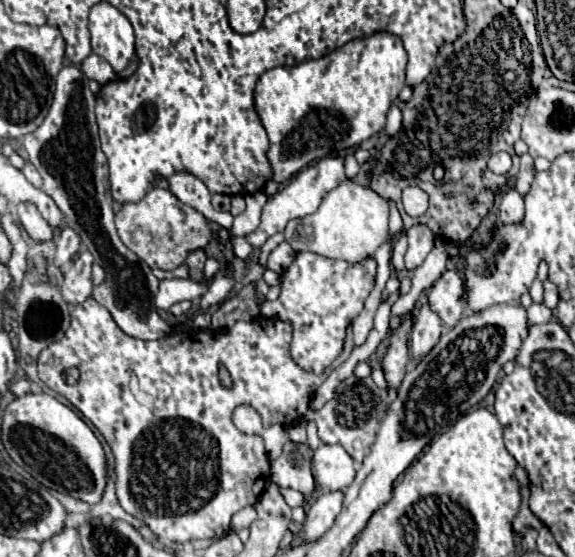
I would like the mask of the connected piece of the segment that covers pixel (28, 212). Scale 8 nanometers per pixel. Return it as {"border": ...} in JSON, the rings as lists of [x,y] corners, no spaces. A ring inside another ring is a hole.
{"border":[[[22,202],[16,206],[16,216],[22,224],[22,228],[34,238],[34,240],[50,240],[54,238],[54,230],[52,226],[42,218],[42,214],[36,210],[34,204],[30,202]]]}

